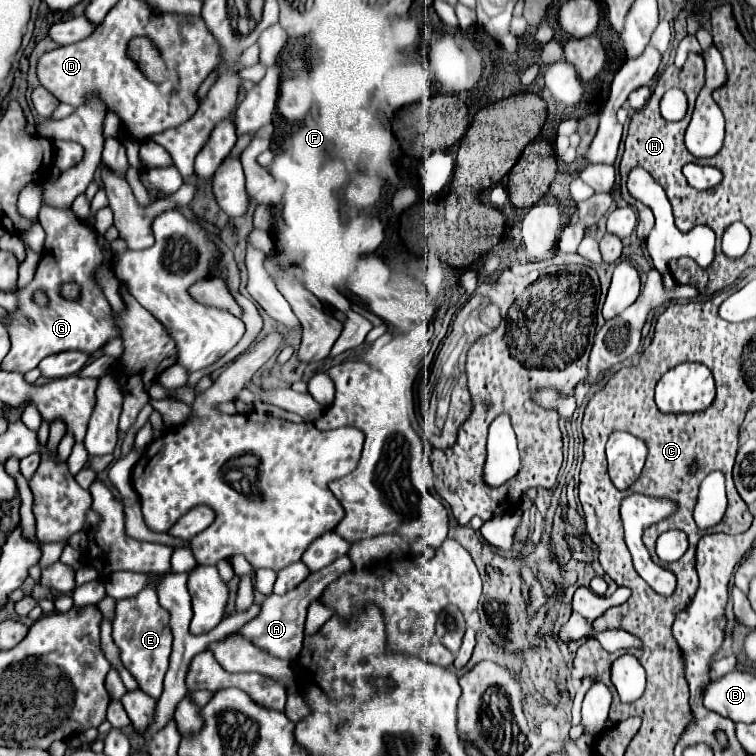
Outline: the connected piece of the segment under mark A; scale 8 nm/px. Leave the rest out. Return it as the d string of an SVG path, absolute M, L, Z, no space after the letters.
M349 554L345 556L339 556L333 564L329 564L327 568L323 568L321 572L313 572L309 574L297 588L289 590L287 594L283 596L277 596L277 594L271 594L269 598L265 598L263 606L261 606L261 612L257 618L253 618L249 624L245 624L239 632L253 640L255 646L263 648L265 652L269 652L271 656L277 656L277 658L283 658L283 660L297 660L297 656L301 654L301 648L303 648L303 626L305 626L305 614L307 614L307 606L315 600L321 598L323 590L333 582L337 580L339 576L347 574L349 570L353 568L351 564L351 558Z

